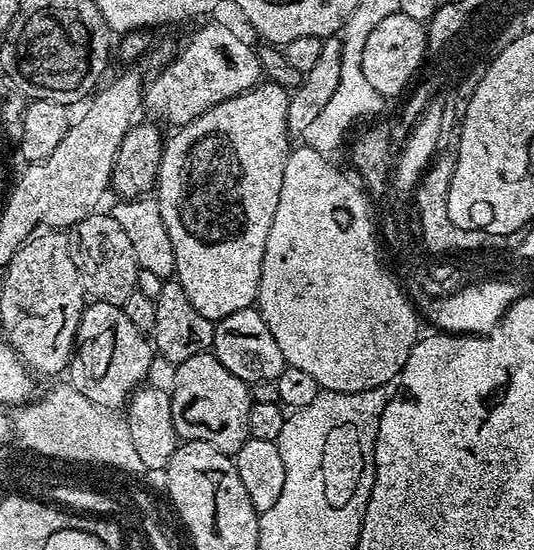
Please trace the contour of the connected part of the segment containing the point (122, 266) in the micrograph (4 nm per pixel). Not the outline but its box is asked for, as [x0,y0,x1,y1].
[66,213,139,307]

